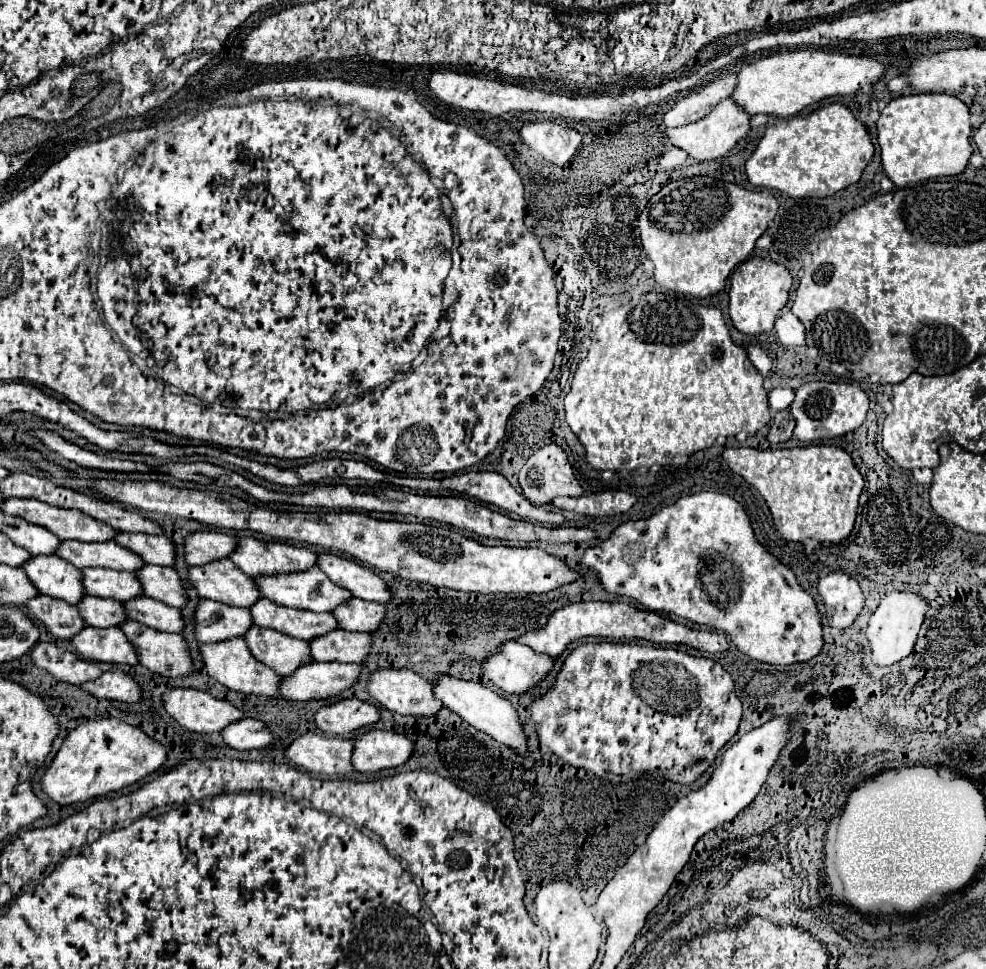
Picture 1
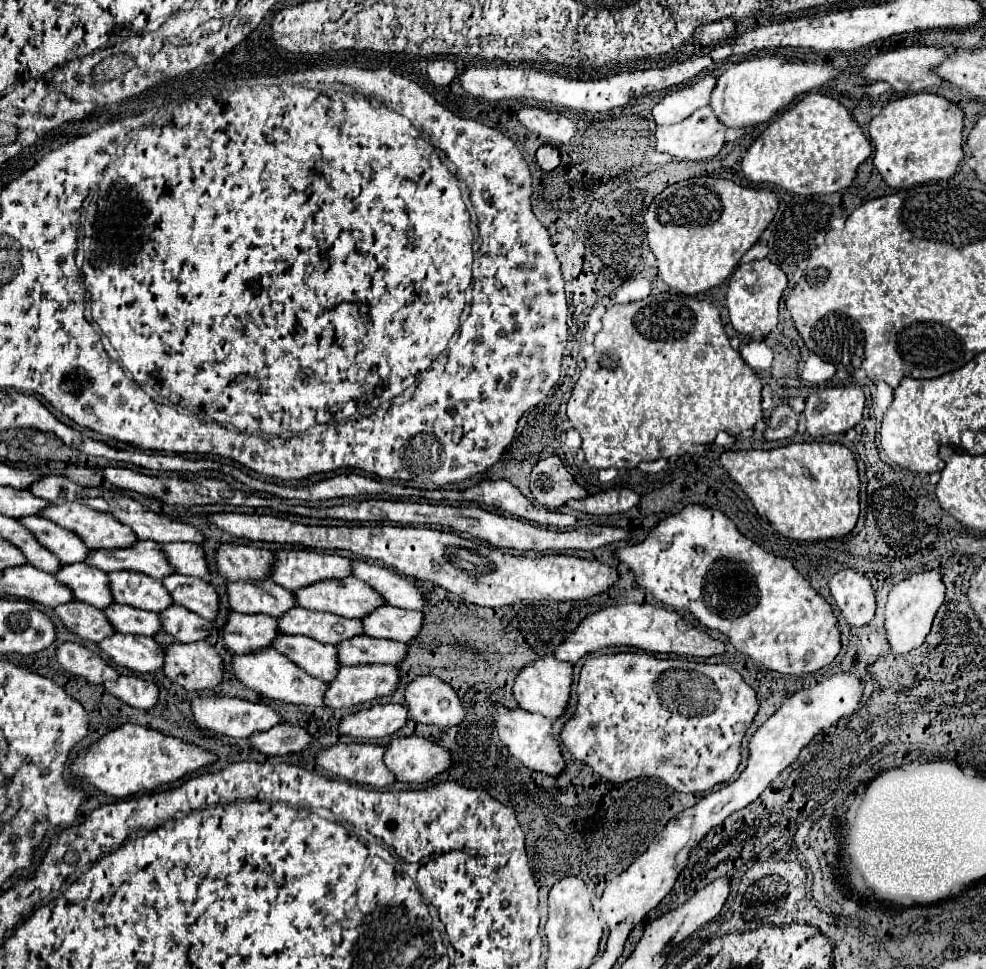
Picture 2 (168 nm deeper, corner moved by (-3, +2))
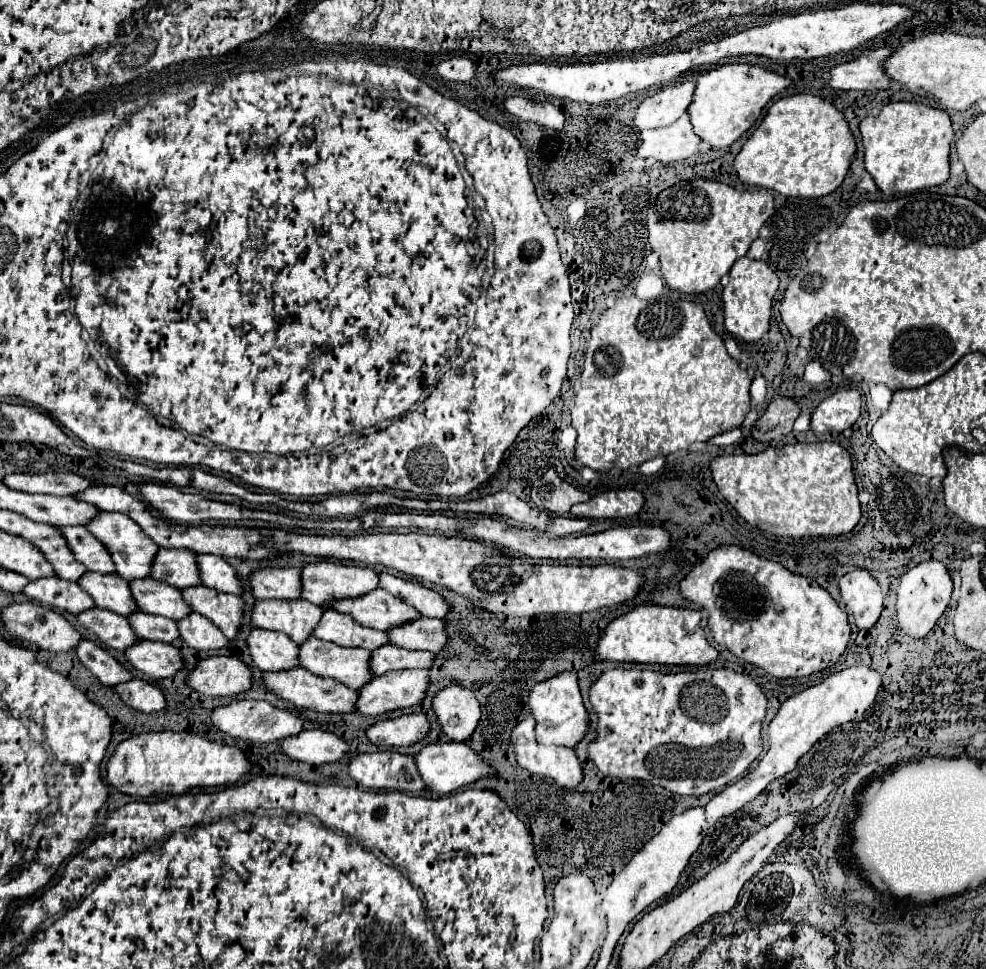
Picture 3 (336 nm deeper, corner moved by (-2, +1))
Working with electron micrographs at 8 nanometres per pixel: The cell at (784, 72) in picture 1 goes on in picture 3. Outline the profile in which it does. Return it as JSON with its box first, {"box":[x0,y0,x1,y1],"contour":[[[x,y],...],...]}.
{"box":[687,64,791,150],"contour":[[[723,64],[699,76],[693,102],[687,108],[693,132],[707,142],[713,150],[729,148],[737,138],[741,138],[759,118],[763,106],[783,88],[791,84],[789,78],[777,76],[761,66],[751,64]]]}

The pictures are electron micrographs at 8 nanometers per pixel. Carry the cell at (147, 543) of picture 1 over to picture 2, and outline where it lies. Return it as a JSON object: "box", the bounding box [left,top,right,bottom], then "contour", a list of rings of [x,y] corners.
{"box":[160,543,208,579],"contour":[[[160,543],[166,561],[182,575],[208,579],[208,567],[204,561],[204,551],[196,543]]]}

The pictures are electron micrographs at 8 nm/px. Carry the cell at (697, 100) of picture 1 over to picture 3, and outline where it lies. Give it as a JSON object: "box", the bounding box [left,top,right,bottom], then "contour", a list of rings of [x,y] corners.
{"box":[635,82,695,128],"contour":[[[683,82],[675,86],[667,86],[653,96],[645,98],[635,110],[635,126],[637,128],[661,128],[671,126],[681,114],[685,114],[691,98],[693,98],[695,82]]]}

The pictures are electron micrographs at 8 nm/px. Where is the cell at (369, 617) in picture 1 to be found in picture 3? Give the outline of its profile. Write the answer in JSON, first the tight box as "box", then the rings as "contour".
{"box":[389,618,447,654],"contour":[[[419,618],[417,622],[411,622],[409,626],[401,626],[401,630],[389,630],[389,638],[393,638],[391,644],[397,644],[405,650],[427,650],[433,654],[439,654],[447,646],[445,622],[433,620],[433,618]]]}

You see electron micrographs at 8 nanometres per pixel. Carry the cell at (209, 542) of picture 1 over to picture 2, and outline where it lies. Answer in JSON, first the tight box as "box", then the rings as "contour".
{"box":[216,543,272,581],"contour":[[[220,543],[216,547],[218,573],[228,581],[238,579],[268,579],[272,553],[252,545]]]}

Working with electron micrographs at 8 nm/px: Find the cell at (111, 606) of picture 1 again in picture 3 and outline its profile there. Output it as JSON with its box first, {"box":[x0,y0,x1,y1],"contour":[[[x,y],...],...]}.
{"box":[127,612,179,644],"contour":[[[135,612],[127,618],[129,618],[133,630],[137,632],[137,636],[141,636],[143,640],[159,640],[159,642],[171,644],[179,638],[177,622],[173,622],[169,618],[161,618],[161,616],[153,616],[153,614],[145,614],[145,612]]]}

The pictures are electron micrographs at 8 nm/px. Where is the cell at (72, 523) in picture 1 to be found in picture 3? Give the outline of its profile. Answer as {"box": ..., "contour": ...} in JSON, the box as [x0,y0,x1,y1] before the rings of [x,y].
{"box":[87,512,159,582],"contour":[[[99,512],[95,522],[91,522],[87,528],[111,552],[111,558],[113,558],[113,562],[117,566],[119,576],[123,576],[129,582],[151,576],[151,566],[155,562],[155,554],[157,554],[159,546],[133,520],[129,520],[125,514],[119,514],[119,512]]]}

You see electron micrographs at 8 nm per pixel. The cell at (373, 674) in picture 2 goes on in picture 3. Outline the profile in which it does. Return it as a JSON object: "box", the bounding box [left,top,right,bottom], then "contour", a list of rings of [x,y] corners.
{"box":[357,670,429,716],"contour":[[[397,670],[397,674],[375,676],[359,690],[357,712],[383,716],[399,708],[411,708],[423,702],[429,688],[429,670]]]}

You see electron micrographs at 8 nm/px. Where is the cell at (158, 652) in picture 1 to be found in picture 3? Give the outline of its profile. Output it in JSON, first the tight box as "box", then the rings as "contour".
{"box":[187,656,253,698],"contour":[[[211,656],[197,664],[197,668],[187,678],[187,684],[189,688],[205,696],[229,696],[231,698],[241,692],[247,692],[251,688],[251,678],[253,678],[253,672],[243,660],[235,656]]]}

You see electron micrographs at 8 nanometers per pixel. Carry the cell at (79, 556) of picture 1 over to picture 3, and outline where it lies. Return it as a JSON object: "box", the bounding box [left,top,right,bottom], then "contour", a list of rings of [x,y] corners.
{"box":[153,548,201,590],"contour":[[[161,548],[157,552],[157,562],[153,564],[153,578],[169,582],[179,590],[189,586],[201,586],[199,568],[195,560],[195,552],[191,550],[175,550],[175,548]]]}

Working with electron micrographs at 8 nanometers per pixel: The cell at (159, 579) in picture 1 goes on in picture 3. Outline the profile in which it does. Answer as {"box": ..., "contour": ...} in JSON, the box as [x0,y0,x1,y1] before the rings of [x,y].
{"box":[183,586,243,640],"contour":[[[207,586],[185,588],[183,592],[197,614],[209,618],[229,640],[237,638],[243,620],[243,598],[233,594],[221,594]]]}

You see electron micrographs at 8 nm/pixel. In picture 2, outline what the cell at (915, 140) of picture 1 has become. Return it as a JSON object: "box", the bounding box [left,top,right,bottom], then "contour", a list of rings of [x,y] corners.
{"box":[870,93,964,189],"contour":[[[918,93],[892,101],[870,121],[870,137],[876,143],[874,167],[894,189],[908,189],[932,179],[950,179],[964,157],[962,129],[964,111],[940,95]]]}

